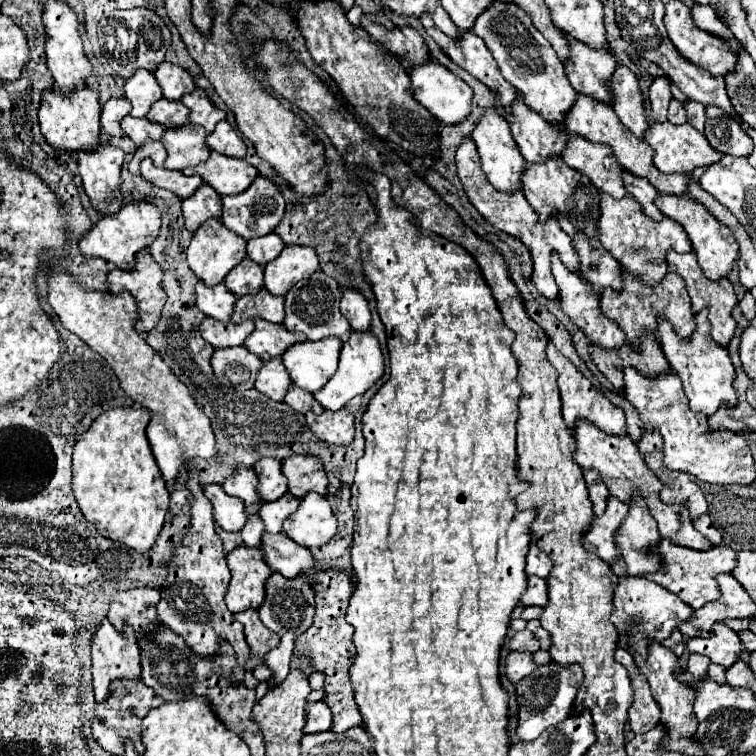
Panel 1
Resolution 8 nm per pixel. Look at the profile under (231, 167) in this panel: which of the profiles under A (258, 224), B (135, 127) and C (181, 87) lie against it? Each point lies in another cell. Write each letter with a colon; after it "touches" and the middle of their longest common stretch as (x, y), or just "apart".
A: touches (243, 190)
B: apart
C: apart

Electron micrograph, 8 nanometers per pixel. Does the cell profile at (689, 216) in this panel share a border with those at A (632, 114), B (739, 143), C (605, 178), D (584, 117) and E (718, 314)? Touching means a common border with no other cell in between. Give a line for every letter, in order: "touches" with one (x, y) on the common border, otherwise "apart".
A: apart
B: apart
C: apart
D: touches (672, 193)
E: touches (703, 270)

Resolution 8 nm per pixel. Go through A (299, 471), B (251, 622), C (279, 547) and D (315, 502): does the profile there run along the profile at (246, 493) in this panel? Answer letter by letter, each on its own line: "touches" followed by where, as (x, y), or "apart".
A: apart
B: apart
C: apart
D: apart

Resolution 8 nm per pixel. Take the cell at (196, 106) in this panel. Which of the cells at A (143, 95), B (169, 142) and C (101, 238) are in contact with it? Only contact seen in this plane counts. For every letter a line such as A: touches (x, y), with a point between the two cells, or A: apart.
A: apart
B: touches (199, 125)
C: apart

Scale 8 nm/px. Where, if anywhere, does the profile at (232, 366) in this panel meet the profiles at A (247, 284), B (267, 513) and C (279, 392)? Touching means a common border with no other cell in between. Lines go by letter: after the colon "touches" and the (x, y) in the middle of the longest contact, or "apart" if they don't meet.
A: apart
B: apart
C: touches (257, 373)

